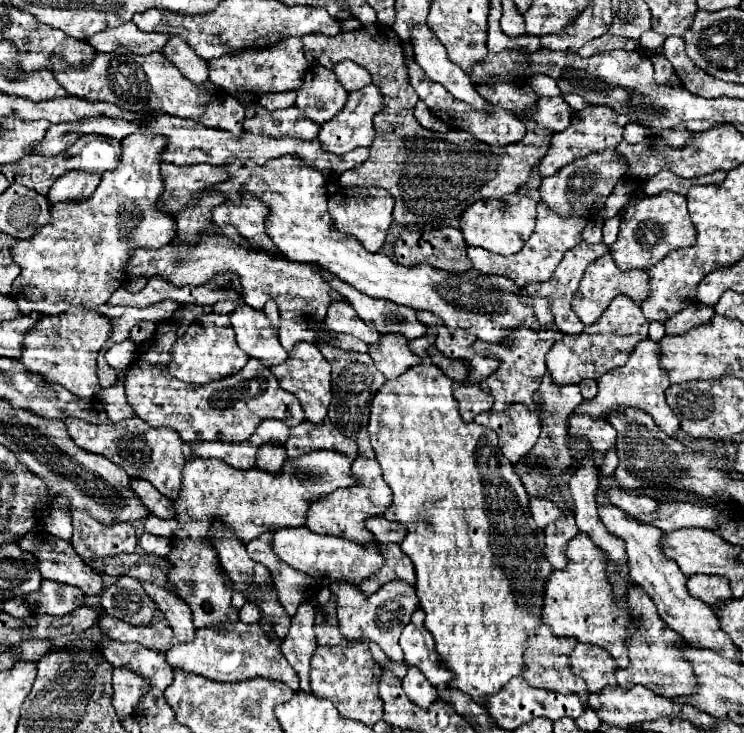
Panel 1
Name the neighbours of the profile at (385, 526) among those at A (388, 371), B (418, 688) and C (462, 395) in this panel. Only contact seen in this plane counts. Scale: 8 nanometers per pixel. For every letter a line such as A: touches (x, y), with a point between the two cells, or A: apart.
A: apart
B: apart
C: apart

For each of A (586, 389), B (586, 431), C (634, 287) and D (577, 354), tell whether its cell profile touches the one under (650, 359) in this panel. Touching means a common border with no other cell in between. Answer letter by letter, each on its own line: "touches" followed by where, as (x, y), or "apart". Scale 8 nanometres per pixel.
A: touches (596, 394)
B: touches (590, 416)
C: apart
D: touches (625, 361)

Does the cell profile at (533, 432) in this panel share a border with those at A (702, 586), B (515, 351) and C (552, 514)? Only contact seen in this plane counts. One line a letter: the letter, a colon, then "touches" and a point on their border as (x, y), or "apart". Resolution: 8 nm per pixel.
A: apart
B: touches (523, 406)
C: apart

